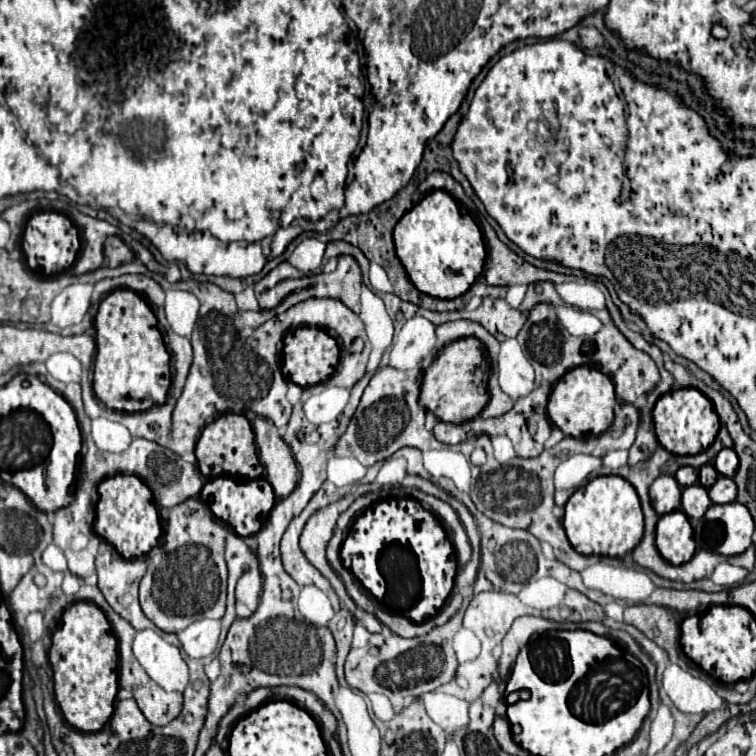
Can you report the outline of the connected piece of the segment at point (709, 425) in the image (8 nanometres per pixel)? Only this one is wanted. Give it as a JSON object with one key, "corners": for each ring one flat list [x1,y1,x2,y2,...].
{"corners":[[693,387,671,389,669,393,661,395,653,409,653,425,659,443,675,455,697,455,705,451,713,443,721,427,711,399,707,399,699,389]]}

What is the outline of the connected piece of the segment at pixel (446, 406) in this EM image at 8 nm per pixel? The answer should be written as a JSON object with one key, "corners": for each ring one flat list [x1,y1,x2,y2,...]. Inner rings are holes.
{"corners":[[463,337,443,347,431,367,423,373,421,407,447,423,465,423,477,417,489,401,489,365,483,343,477,337]]}

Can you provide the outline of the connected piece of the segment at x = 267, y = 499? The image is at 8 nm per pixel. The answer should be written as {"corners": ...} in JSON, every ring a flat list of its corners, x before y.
{"corners":[[217,477,207,481,207,485,201,491,201,499,209,503,211,511,221,519,227,521,237,535,249,537,255,535,263,523,269,517,269,511,275,505,275,493,271,483,261,477,261,479,245,479,245,477]]}

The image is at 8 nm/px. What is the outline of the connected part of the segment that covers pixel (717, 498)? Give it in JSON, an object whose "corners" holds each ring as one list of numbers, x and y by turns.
{"corners":[[719,475,719,479,715,481,715,485,709,489,709,497,713,503,733,503,737,497,737,485,731,477,723,477]]}

